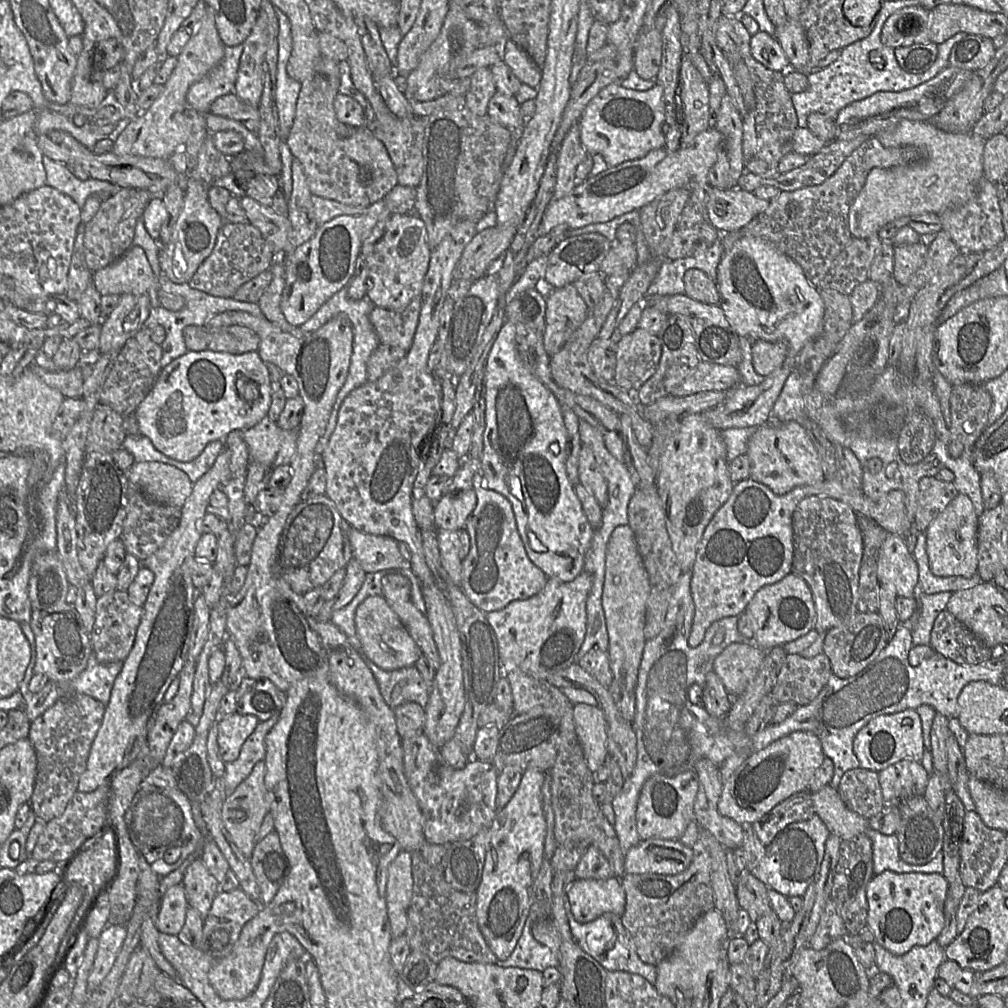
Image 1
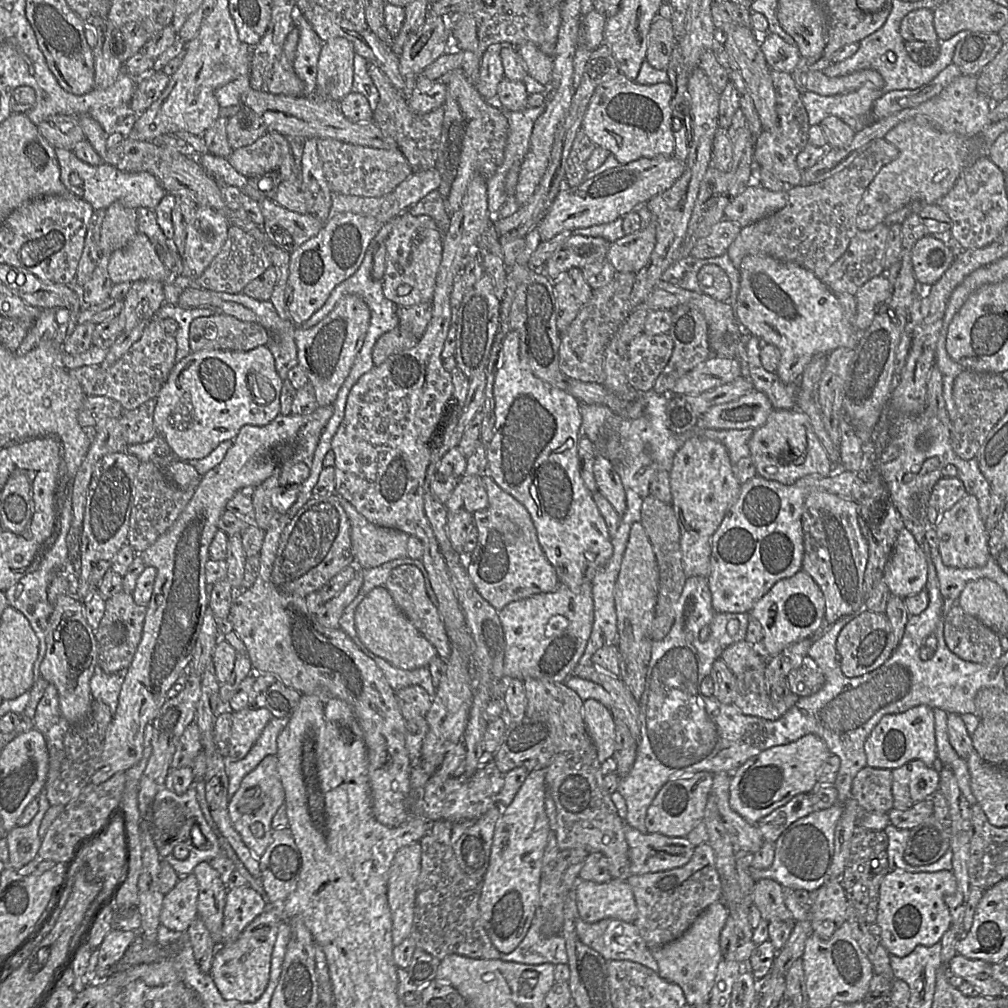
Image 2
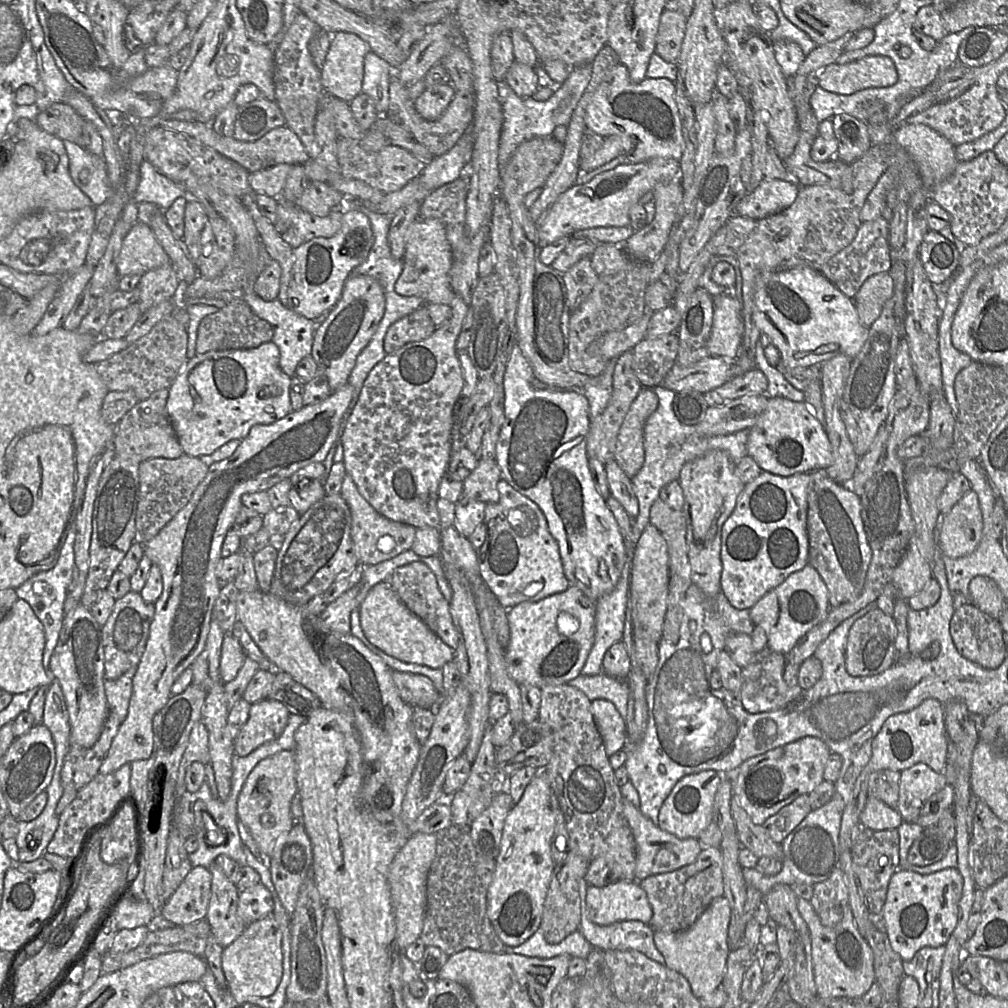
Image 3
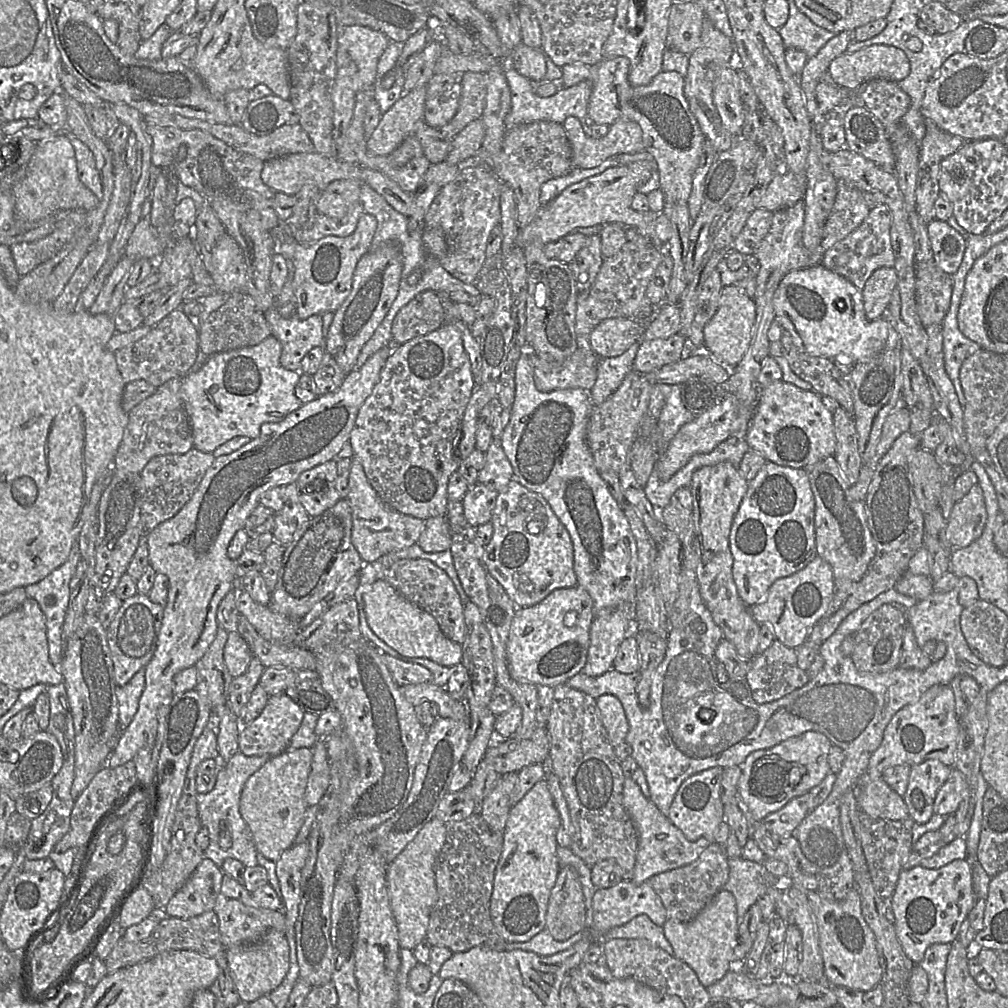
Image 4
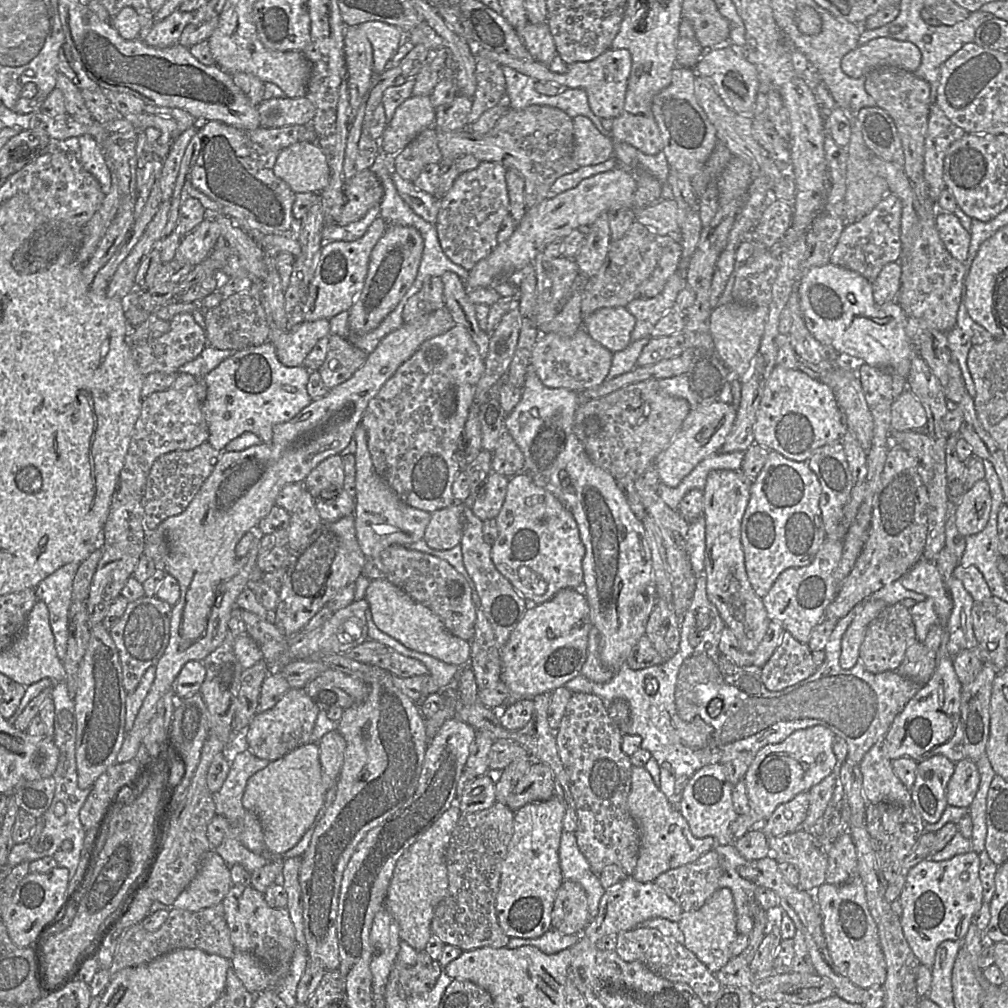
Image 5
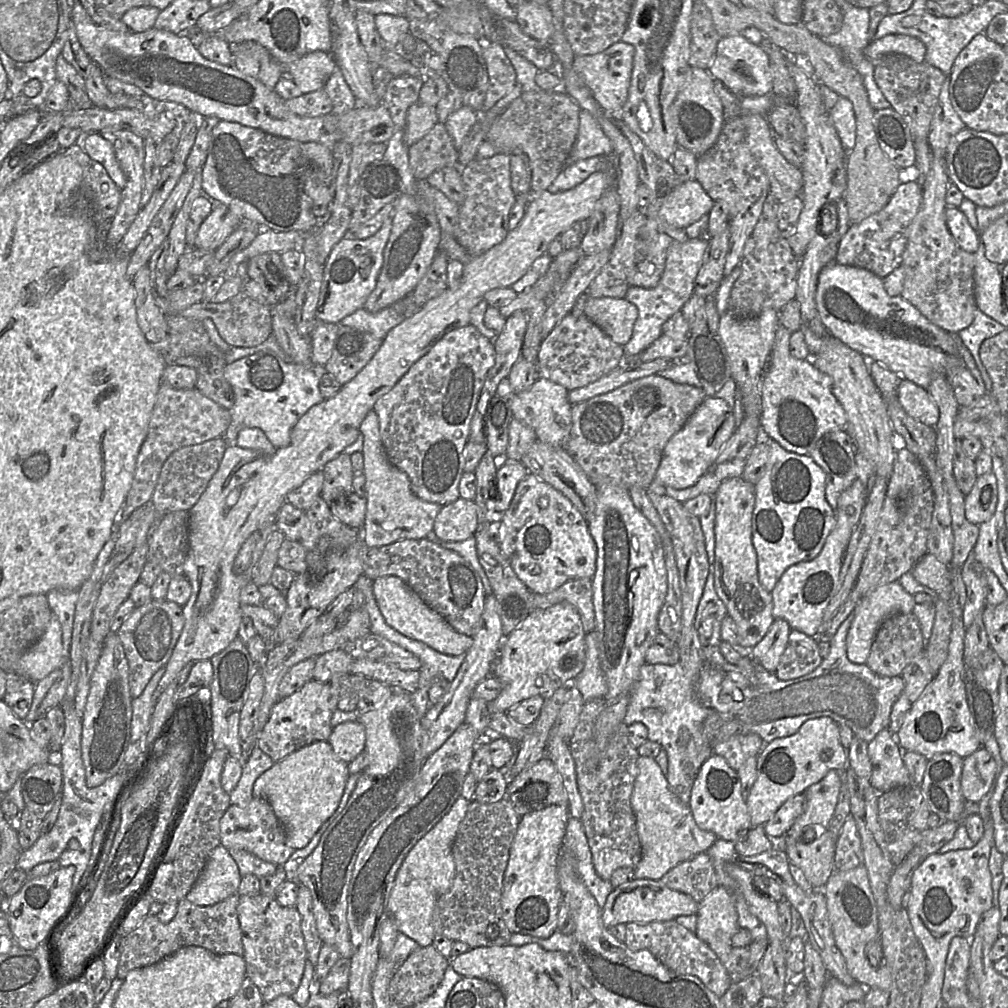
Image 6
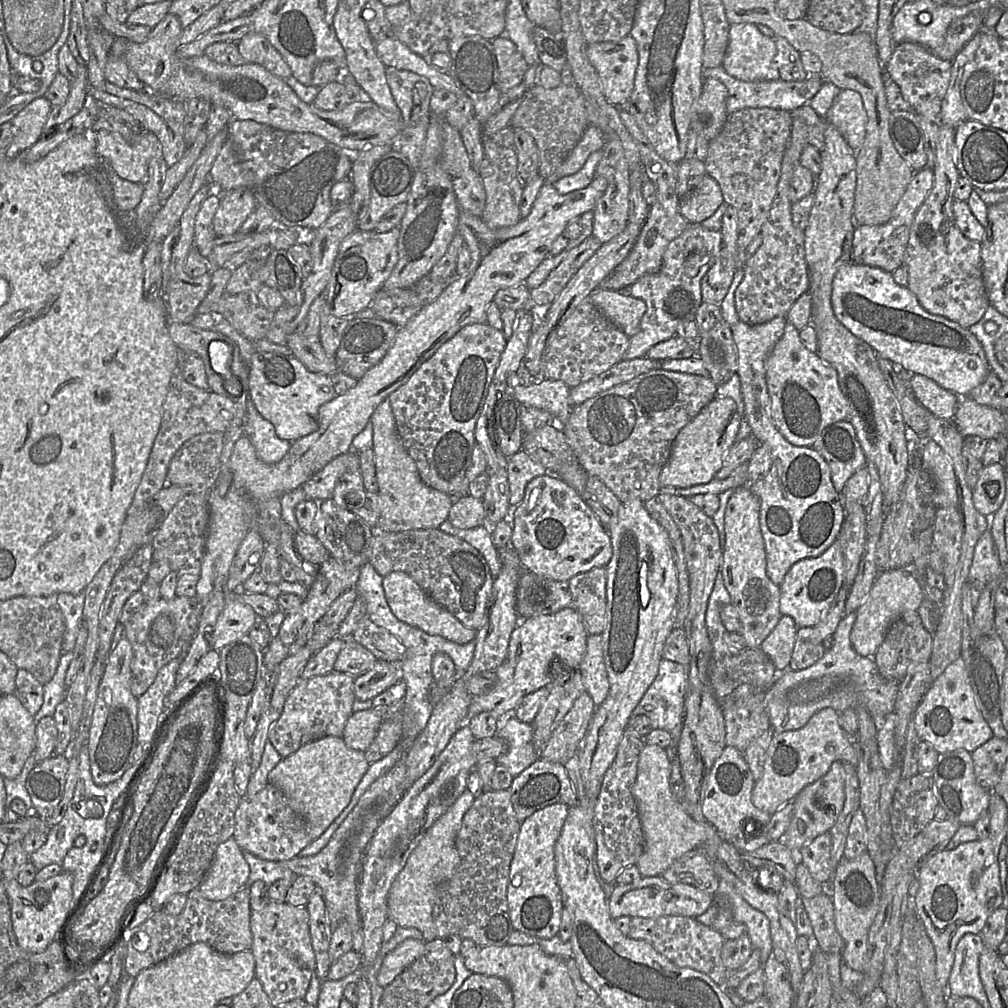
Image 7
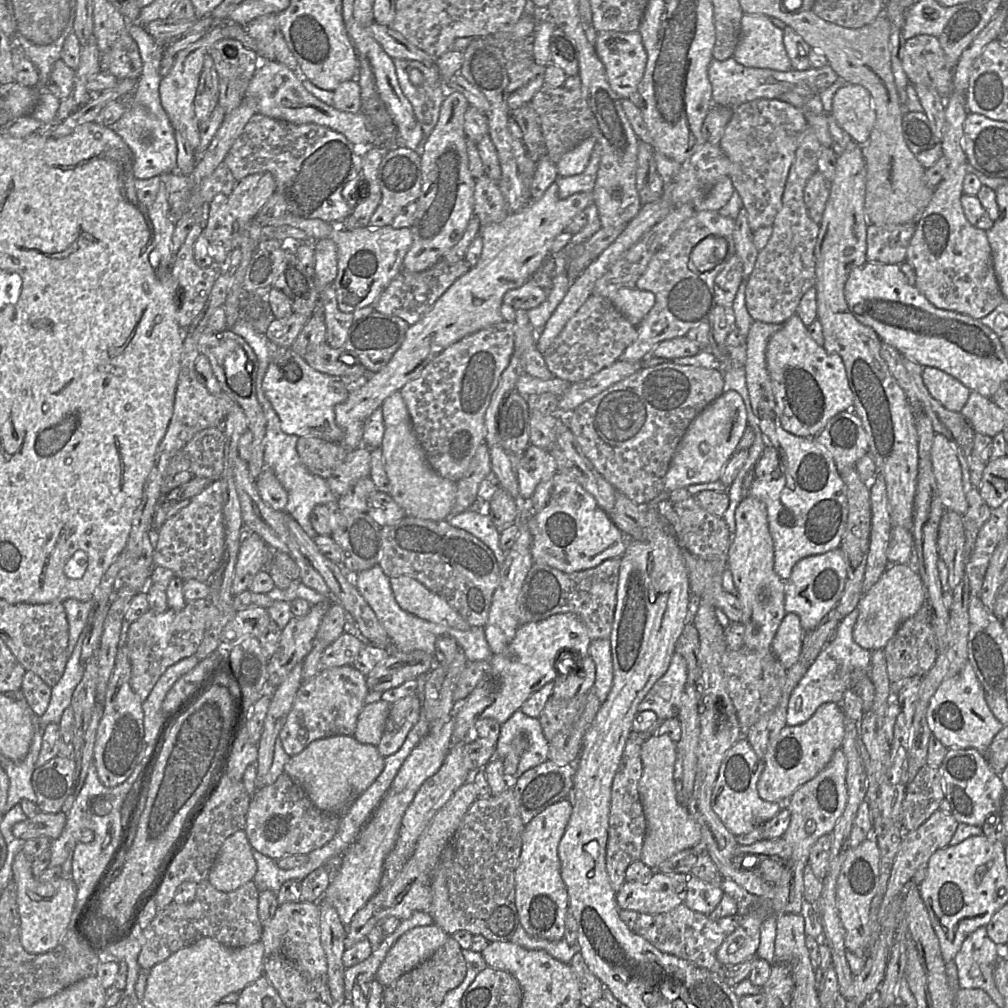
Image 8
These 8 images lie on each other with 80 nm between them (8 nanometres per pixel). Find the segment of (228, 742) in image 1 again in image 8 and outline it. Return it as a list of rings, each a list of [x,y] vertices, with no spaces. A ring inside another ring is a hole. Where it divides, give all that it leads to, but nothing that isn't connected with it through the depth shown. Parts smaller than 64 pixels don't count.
[[[351,665],[321,671],[302,682],[278,736],[285,752],[293,757],[315,740],[337,735],[353,736],[368,694],[366,676]]]

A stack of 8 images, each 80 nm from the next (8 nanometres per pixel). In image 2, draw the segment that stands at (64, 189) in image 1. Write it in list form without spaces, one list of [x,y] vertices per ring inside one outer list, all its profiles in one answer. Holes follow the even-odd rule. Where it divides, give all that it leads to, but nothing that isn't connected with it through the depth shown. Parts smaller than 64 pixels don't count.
[[[57,149],[56,157],[60,167],[62,183],[75,196],[89,203],[94,210],[106,209],[114,202],[134,209],[140,207],[154,209],[162,198],[168,194],[157,178],[149,172],[124,172],[106,163],[91,165],[79,159],[74,151],[66,149]],[[72,173],[78,174],[81,178],[83,182],[81,186],[74,186],[71,183],[70,176]]]

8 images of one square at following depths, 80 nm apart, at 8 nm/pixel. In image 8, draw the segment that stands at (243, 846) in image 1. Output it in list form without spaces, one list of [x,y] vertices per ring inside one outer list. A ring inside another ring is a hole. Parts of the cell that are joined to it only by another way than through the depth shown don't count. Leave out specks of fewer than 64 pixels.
[[[332,736],[315,740],[301,753],[291,757],[284,767],[284,773],[291,777],[321,812],[342,817],[354,801],[370,787],[384,769],[385,758],[376,746],[362,744],[353,736]]]

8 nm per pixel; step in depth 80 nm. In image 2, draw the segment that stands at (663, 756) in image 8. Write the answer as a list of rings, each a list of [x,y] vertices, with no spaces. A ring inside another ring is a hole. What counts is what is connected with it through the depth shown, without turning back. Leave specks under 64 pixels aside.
[[[626,825],[632,875],[657,873],[680,868],[692,858],[695,847],[686,837],[668,837],[640,832]]]

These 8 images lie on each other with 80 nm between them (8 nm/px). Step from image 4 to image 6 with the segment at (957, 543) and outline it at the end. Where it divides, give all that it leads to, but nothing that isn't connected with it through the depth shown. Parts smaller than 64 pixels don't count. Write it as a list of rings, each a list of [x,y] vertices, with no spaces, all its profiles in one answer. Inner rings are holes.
[[[992,472],[977,477],[971,491],[965,496],[965,517],[977,525],[988,521],[995,512],[998,500],[997,479]]]

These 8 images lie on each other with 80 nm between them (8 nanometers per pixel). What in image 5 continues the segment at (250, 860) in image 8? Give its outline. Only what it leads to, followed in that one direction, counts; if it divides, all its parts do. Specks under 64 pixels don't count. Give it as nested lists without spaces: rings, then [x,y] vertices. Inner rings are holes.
[[[215,851],[203,859],[195,878],[180,893],[172,908],[200,911],[222,902],[233,885],[230,866]]]

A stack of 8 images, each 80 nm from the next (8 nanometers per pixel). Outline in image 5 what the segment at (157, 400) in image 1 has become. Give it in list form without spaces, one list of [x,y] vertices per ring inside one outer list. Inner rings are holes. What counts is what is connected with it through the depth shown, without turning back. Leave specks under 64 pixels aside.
[[[268,340],[261,345],[236,351],[202,378],[206,386],[202,412],[209,430],[207,442],[222,451],[228,443],[246,432],[256,434],[264,443],[270,442],[275,425],[291,420],[313,401],[307,392],[309,375],[310,371],[303,365],[283,365],[277,357],[275,346]]]

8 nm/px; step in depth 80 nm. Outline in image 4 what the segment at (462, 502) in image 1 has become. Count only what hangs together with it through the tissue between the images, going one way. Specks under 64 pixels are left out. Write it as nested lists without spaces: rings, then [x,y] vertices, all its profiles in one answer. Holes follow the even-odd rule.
[[[500,439],[490,444],[485,454],[484,467],[478,474],[477,484],[500,492],[512,480],[512,466],[503,451]]]

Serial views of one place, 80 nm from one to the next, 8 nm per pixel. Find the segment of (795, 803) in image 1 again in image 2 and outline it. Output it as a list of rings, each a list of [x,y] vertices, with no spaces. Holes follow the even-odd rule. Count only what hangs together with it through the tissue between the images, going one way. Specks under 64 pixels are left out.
[[[810,793],[794,796],[757,823],[765,843],[774,844],[779,836],[794,822],[813,813]]]

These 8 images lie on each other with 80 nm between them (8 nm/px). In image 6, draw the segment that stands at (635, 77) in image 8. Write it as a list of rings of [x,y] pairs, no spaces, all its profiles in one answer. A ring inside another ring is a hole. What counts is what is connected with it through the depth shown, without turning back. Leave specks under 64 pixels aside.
[[[619,41],[597,54],[575,57],[572,69],[582,78],[594,100],[606,114],[618,115],[628,99],[634,55],[633,45]]]

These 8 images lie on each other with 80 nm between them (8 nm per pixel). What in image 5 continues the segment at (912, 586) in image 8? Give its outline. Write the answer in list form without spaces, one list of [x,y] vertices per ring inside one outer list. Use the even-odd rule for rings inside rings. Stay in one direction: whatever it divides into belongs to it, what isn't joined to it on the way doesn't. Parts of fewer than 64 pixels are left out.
[[[871,598],[863,602],[862,611],[854,618],[842,638],[840,665],[844,669],[850,669],[857,664],[868,625],[888,605],[883,600]]]

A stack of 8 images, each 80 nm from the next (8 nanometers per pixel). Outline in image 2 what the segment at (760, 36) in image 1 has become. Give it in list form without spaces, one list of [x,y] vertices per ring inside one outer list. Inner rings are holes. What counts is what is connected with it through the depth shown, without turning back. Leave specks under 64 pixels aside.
[[[766,33],[761,36],[760,46],[771,69],[792,73],[800,61],[797,47],[779,35]]]

